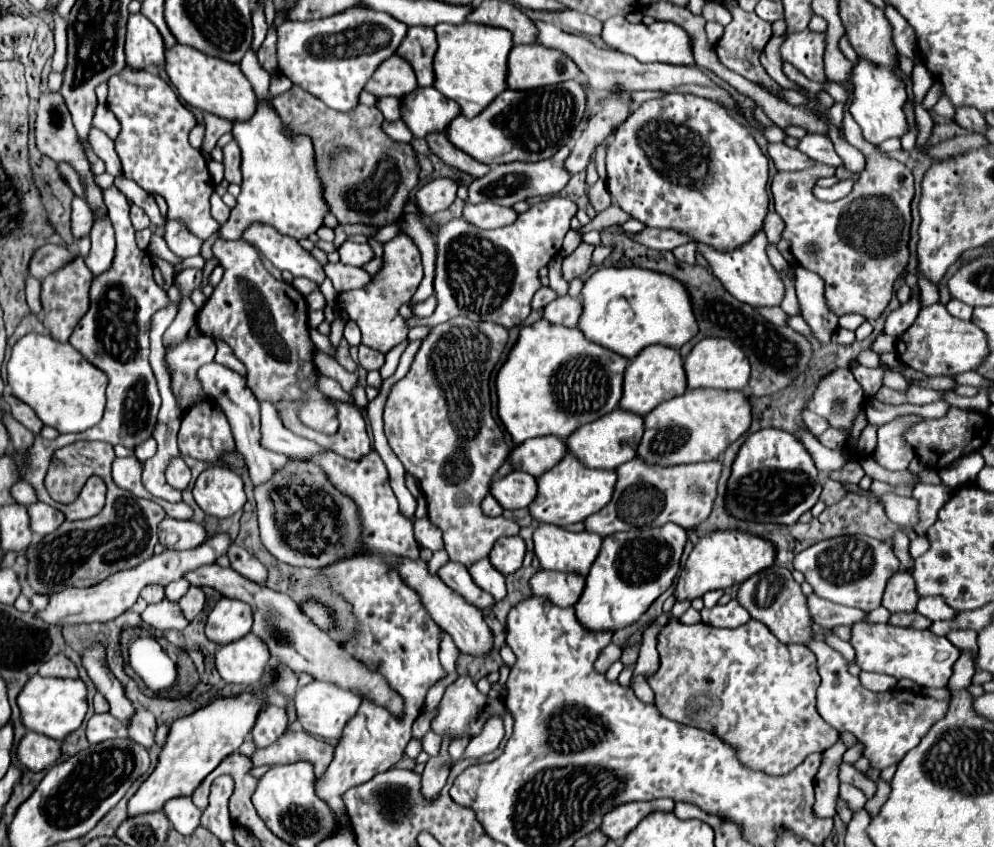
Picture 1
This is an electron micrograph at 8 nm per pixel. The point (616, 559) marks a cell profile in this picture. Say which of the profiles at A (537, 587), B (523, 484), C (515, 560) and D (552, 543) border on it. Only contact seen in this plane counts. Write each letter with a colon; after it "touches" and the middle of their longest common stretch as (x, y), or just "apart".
A: touches (581, 592)
B: apart
C: apart
D: touches (596, 558)

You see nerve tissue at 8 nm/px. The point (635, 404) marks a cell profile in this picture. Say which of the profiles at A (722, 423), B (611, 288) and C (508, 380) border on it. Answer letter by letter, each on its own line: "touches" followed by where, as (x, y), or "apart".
A: touches (664, 401)
B: touches (653, 345)
C: touches (622, 384)

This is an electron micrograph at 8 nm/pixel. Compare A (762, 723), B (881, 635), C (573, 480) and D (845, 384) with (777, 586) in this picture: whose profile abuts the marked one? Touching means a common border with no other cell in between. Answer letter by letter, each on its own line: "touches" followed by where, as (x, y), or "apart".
A: touches (774, 634)
B: apart
C: apart
D: apart

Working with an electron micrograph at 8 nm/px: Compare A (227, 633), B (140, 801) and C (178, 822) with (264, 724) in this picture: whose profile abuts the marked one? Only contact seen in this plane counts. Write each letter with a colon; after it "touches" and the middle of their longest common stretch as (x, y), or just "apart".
A: apart
B: touches (256, 718)
C: apart

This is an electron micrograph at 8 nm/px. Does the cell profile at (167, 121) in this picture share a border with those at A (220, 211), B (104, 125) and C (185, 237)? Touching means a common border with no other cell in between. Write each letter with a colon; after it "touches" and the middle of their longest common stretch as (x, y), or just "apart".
A: touches (210, 211)
B: touches (115, 118)
C: touches (187, 228)

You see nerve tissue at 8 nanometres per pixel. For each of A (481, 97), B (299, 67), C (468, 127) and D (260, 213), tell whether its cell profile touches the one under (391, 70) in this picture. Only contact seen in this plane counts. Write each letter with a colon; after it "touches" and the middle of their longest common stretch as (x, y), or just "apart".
A: apart
B: touches (376, 68)
C: apart
D: apart

